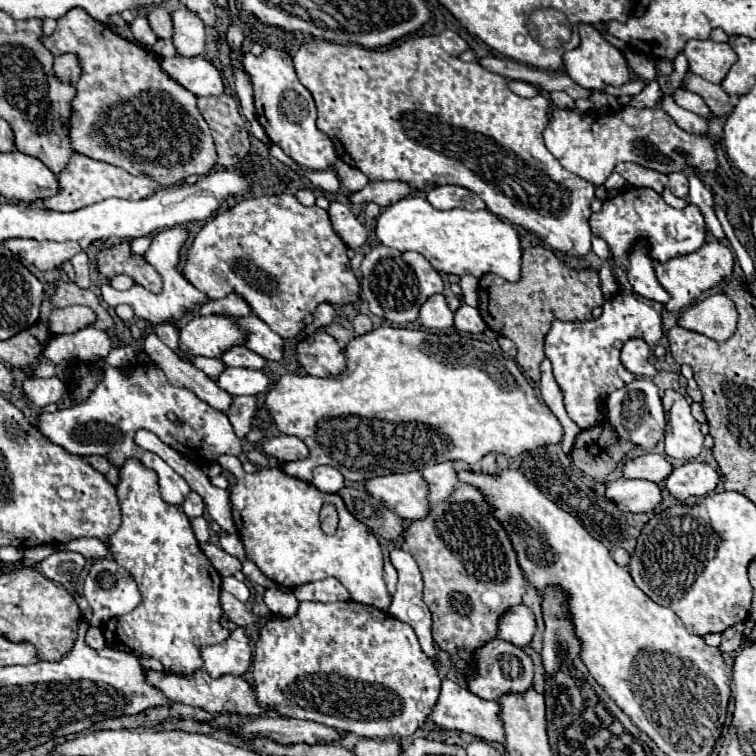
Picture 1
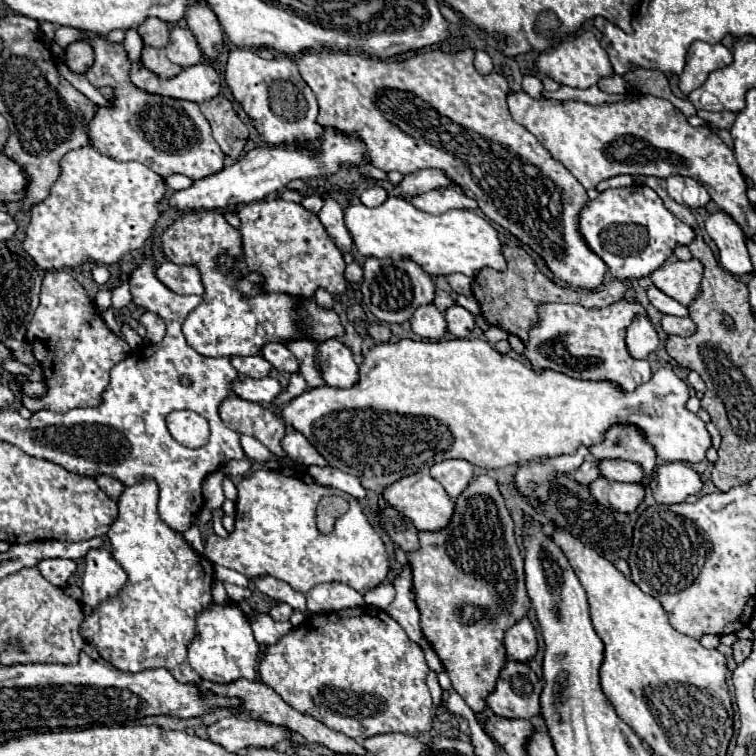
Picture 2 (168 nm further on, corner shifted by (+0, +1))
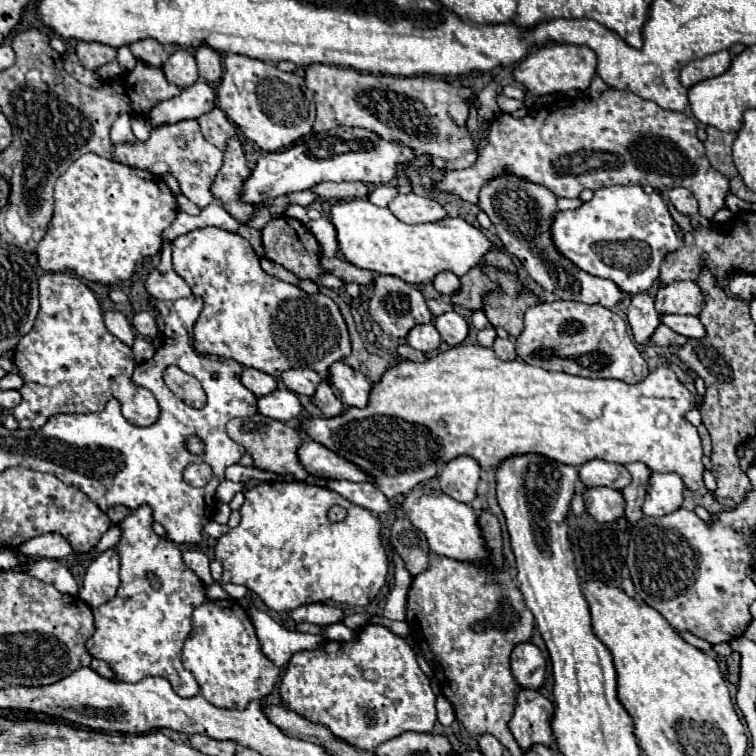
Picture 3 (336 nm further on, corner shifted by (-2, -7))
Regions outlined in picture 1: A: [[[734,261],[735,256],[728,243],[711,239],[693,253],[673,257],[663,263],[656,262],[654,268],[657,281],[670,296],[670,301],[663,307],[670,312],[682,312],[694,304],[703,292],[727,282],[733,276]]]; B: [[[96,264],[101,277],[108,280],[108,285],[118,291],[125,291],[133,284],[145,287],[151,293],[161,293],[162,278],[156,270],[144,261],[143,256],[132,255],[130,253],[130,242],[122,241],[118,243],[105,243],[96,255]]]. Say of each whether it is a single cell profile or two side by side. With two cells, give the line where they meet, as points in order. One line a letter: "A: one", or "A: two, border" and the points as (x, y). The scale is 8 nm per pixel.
A: one
B: two, border (108, 280), (114, 274), (124, 273), (135, 283)

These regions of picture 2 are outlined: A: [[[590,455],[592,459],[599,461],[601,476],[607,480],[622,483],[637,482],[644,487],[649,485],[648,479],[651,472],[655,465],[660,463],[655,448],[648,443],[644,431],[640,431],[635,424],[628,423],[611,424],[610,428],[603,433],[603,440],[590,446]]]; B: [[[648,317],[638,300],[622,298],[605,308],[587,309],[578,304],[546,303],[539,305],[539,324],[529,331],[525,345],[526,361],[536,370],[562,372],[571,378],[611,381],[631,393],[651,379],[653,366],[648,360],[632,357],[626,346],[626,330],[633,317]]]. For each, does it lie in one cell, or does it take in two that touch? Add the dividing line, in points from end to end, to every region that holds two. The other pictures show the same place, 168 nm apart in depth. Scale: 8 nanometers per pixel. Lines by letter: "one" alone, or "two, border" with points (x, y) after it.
A: two, border (599, 461), (617, 458), (635, 462), (643, 471), (641, 482)
B: one

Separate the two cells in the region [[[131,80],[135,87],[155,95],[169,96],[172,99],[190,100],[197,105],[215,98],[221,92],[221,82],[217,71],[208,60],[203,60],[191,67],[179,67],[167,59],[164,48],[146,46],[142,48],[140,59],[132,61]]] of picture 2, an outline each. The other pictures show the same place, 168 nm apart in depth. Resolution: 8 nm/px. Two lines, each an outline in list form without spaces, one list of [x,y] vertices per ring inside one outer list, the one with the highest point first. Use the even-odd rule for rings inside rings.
[[[144,45],[140,59],[149,70],[155,72],[156,75],[161,76],[163,79],[170,79],[170,77],[179,74],[182,70],[179,64],[174,64],[167,59],[167,53],[164,48]]]
[[[138,59],[132,61],[131,80],[135,87],[143,91],[169,96],[172,99],[190,100],[197,105],[215,98],[221,92],[218,73],[208,60],[191,67],[182,67],[179,74],[170,79],[163,79]]]

